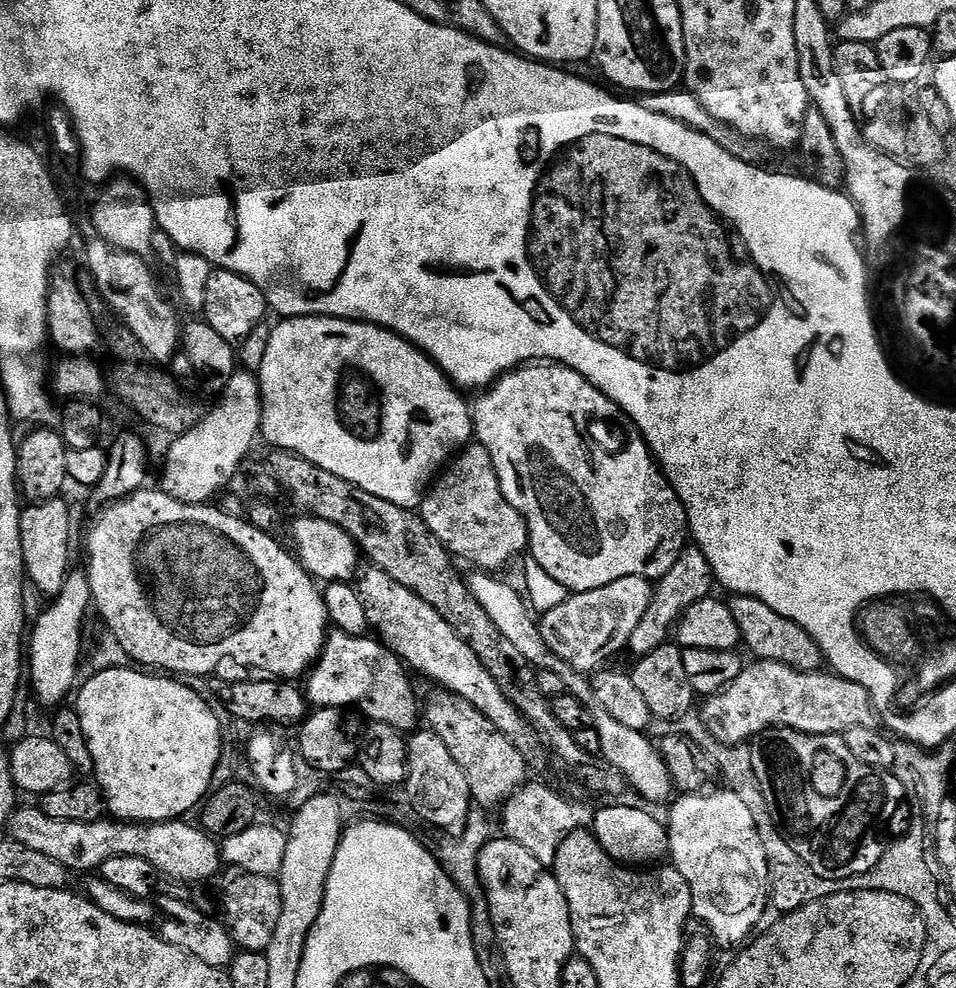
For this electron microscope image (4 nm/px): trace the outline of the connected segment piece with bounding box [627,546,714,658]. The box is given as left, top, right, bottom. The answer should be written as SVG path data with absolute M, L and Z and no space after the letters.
M685 546L678 554L678 562L674 562L674 566L666 570L661 580L655 581L650 606L646 606L646 614L642 622L638 622L638 630L634 630L627 651L633 652L633 657L639 658L650 654L650 650L658 650L658 646L669 643L682 614L686 614L686 610L694 606L694 602L705 600L706 597L713 595L713 592L714 577L712 567L706 562L706 556L698 547Z

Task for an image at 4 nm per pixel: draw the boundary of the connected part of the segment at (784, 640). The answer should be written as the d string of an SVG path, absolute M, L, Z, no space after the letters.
M733 595L727 601L728 609L732 611L734 622L738 624L743 647L753 652L756 660L782 662L799 672L819 672L825 663L824 655L820 652L818 642L802 626L790 622L790 618L782 618L766 602L749 596Z

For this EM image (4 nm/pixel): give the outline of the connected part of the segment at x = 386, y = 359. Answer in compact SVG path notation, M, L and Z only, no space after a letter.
M294 316L291 318L284 318L279 321L280 325L275 325L270 334L270 346L266 346L266 358L262 358L261 368L258 371L258 379L260 382L260 430L263 439L268 439L272 443L273 449L282 452L292 452L295 456L301 456L306 462L310 462L314 466L318 466L322 470L326 470L330 474L334 474L338 478L342 478L346 482L350 482L354 486L358 486L362 490L366 490L366 494L374 494L374 498L382 498L386 502L394 502L394 506L399 508L411 508L413 510L419 509L421 501L428 492L430 485L437 479L438 473L473 439L474 433L472 431L472 414L470 411L469 401L464 401L461 393L458 391L455 384L440 371L440 367L432 360L428 359L420 349L415 348L408 340L396 335L395 332L388 331L387 328L379 328L377 324L365 324L358 320L339 320L333 316Z

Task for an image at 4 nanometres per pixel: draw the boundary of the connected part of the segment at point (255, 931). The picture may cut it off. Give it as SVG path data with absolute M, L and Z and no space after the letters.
M228 868L223 876L220 884L220 896L224 899L222 923L228 929L228 937L237 949L267 953L270 938L274 938L274 926L278 926L278 914L282 914L279 883L273 877L250 874L241 868Z

